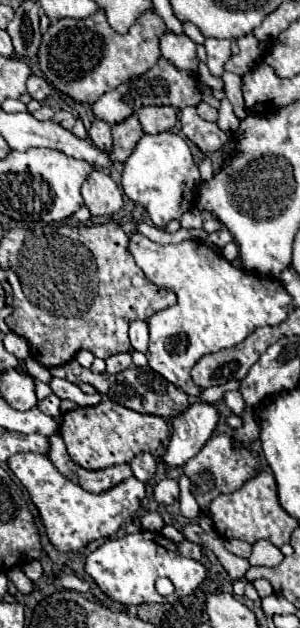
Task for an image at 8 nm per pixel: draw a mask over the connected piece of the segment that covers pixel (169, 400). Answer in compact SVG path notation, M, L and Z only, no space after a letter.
M71 360L69 364L63 364L61 368L49 368L49 372L55 378L65 378L65 380L69 380L73 384L75 382L87 382L87 384L95 386L103 396L107 396L111 400L117 400L119 404L123 402L123 406L127 406L127 408L131 408L135 412L145 412L145 414L161 416L167 422L189 406L189 396L183 390L179 390L177 386L173 386L171 382L167 382L161 374L153 372L151 368L131 366L125 372L119 372L117 376L113 376L113 374L95 374L89 368L83 368L77 360Z

